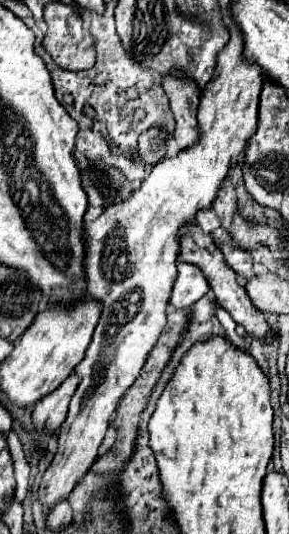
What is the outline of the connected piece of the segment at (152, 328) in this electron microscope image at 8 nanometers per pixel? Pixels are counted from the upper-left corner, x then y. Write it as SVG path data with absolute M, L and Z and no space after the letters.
M230 23L230 41L218 53L214 75L200 97L200 141L172 159L162 159L126 203L108 207L96 221L84 225L86 289L94 299L104 303L104 311L86 357L76 367L80 385L70 401L68 417L60 427L54 461L42 477L40 499L46 503L46 509L66 499L76 481L96 461L110 415L116 411L124 391L140 375L150 349L166 325L168 297L178 275L178 231L200 209L212 207L232 157L244 151L250 133L256 131L262 71L258 63L246 61L242 51L242 31Z

